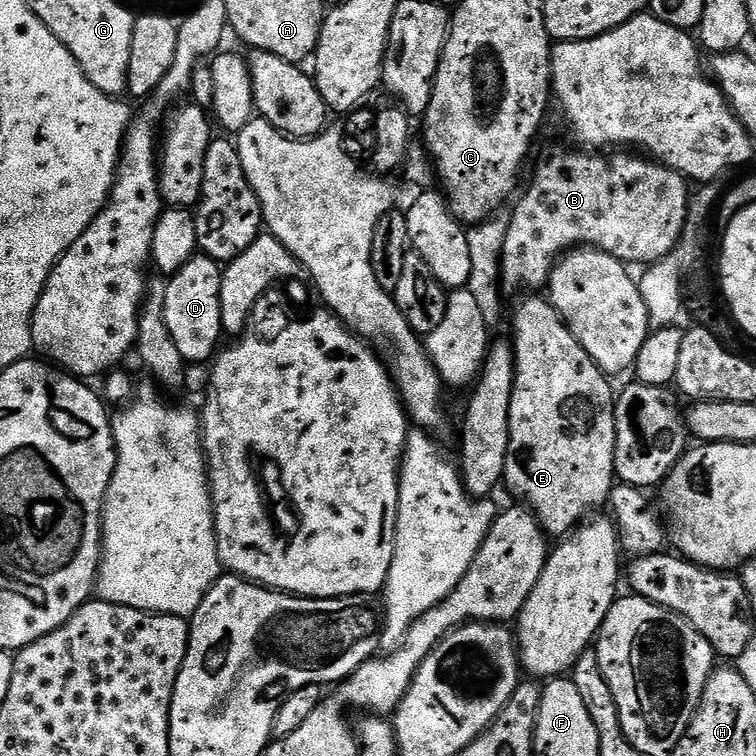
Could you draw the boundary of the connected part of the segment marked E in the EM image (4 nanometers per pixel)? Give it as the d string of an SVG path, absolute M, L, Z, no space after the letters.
M532 294L529 300L524 300L520 305L516 308L516 313L512 316L512 337L510 337L510 343L512 346L512 351L514 353L514 371L512 374L512 397L510 398L510 446L508 447L508 453L506 454L506 466L504 467L504 478L502 481L503 487L508 487L510 491L513 492L514 495L517 496L517 501L523 502L528 511L535 516L536 520L540 524L540 528L544 531L545 537L553 538L552 536L556 536L555 538L564 538L569 535L583 521L585 518L591 517L593 515L592 512L595 508L600 508L609 503L612 490L614 485L617 483L616 478L616 467L614 466L614 446L616 445L616 431L614 430L614 414L616 413L616 405L614 403L614 388L612 392L612 388L608 385L609 377L600 369L596 363L590 358L590 354L586 354L586 350L582 350L582 346L578 342L578 338L574 338L574 334L564 325L564 319L560 317L556 312L556 308L552 305L547 299L539 300L539 295Z

